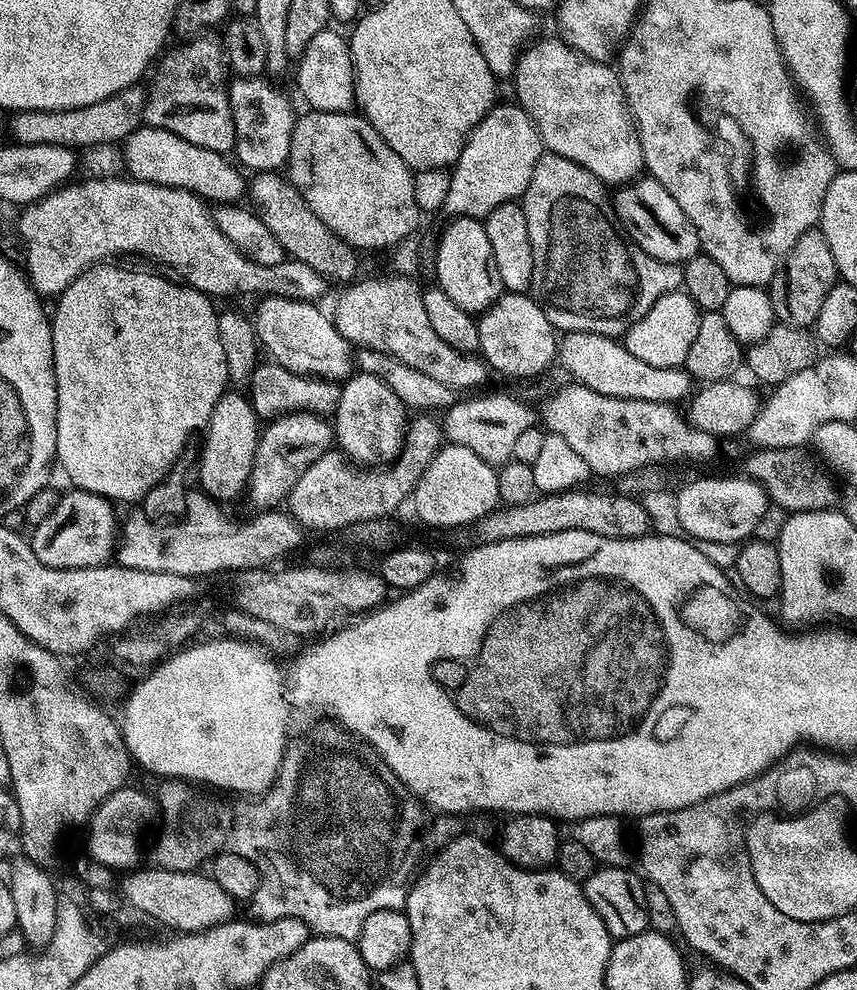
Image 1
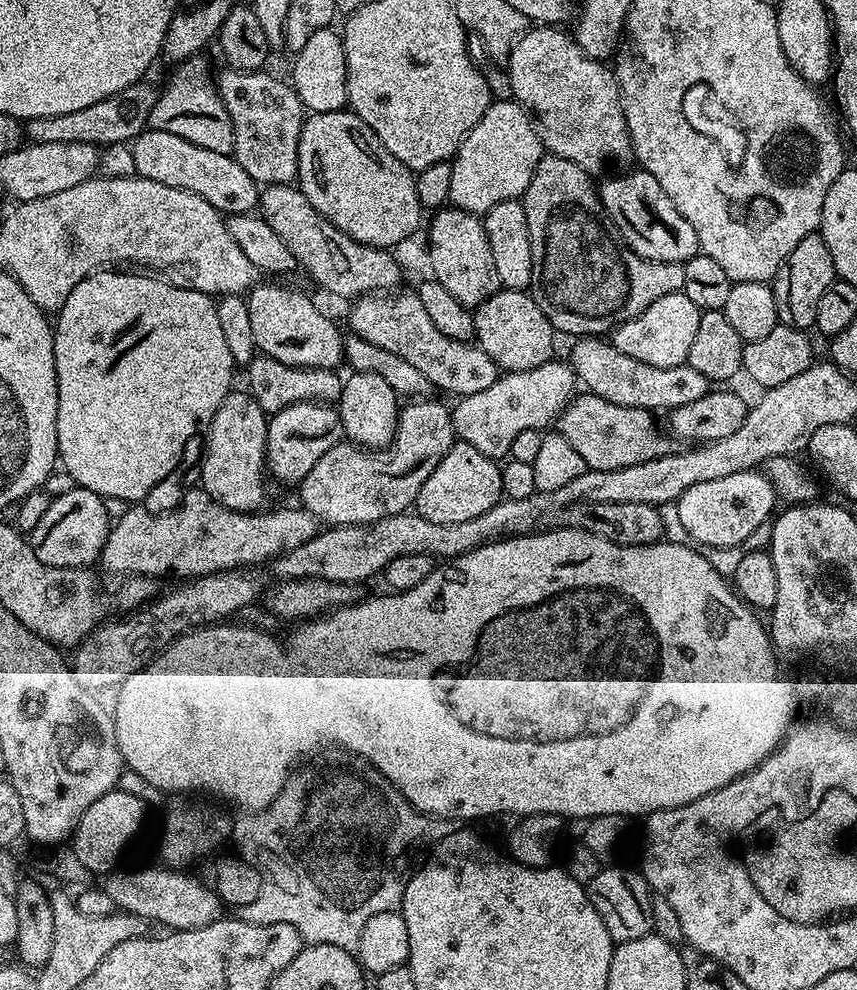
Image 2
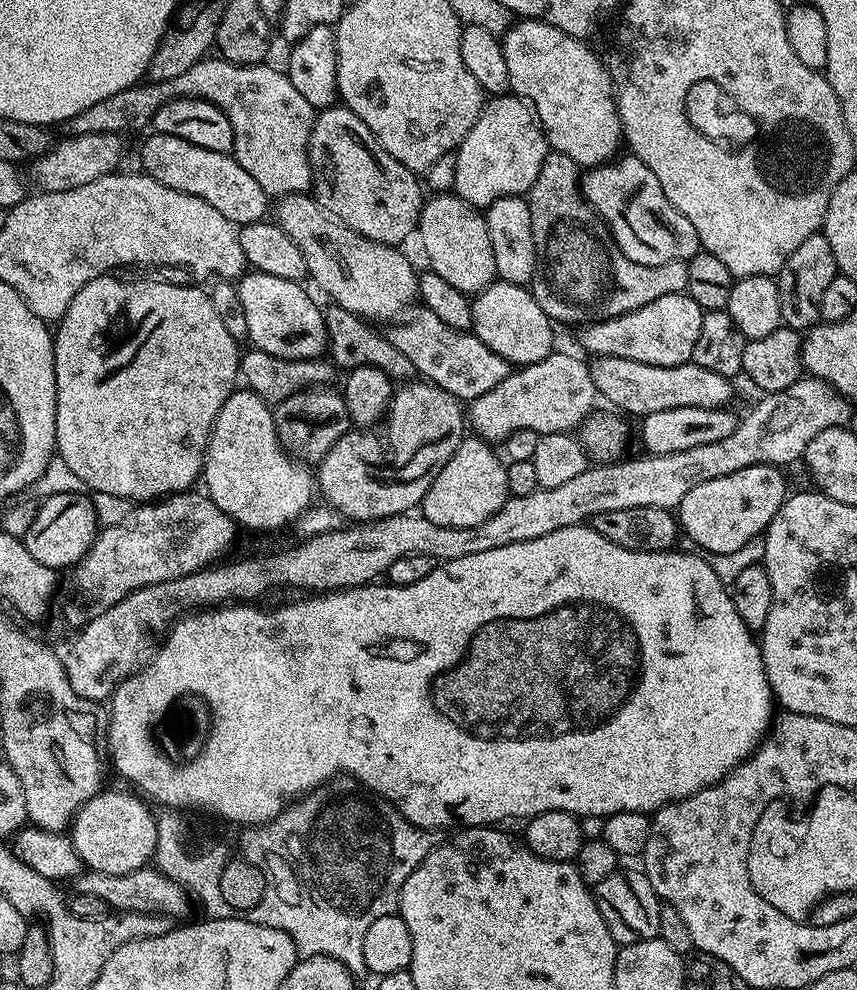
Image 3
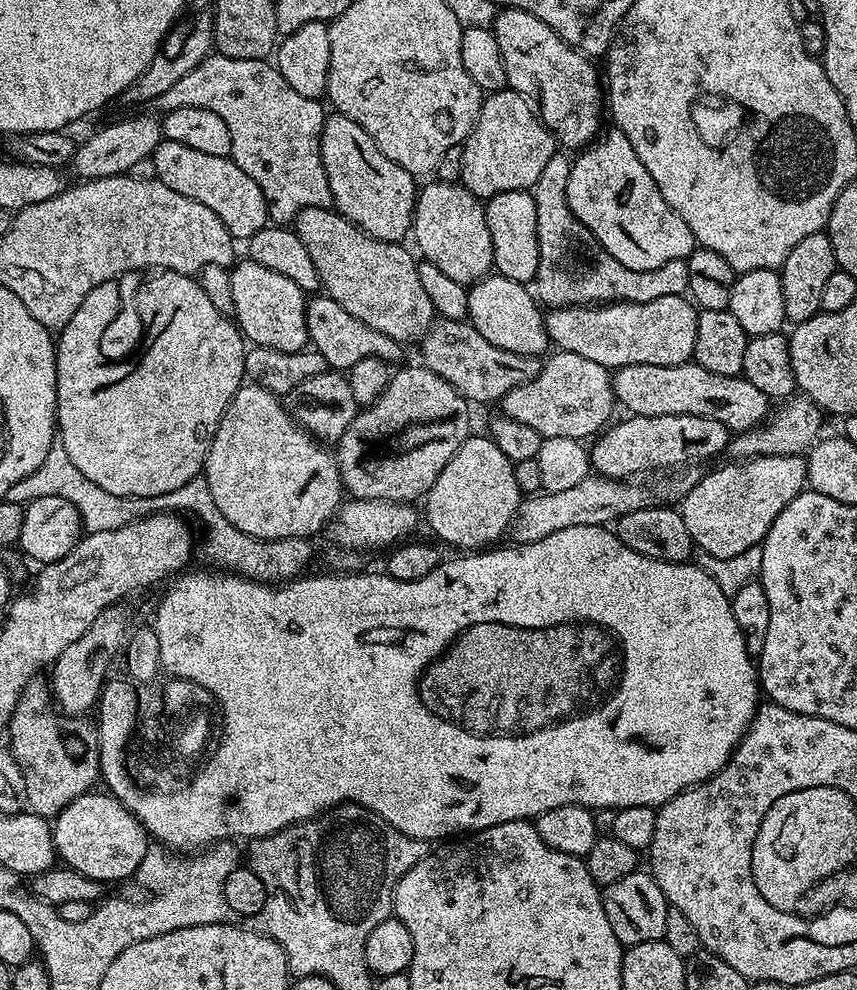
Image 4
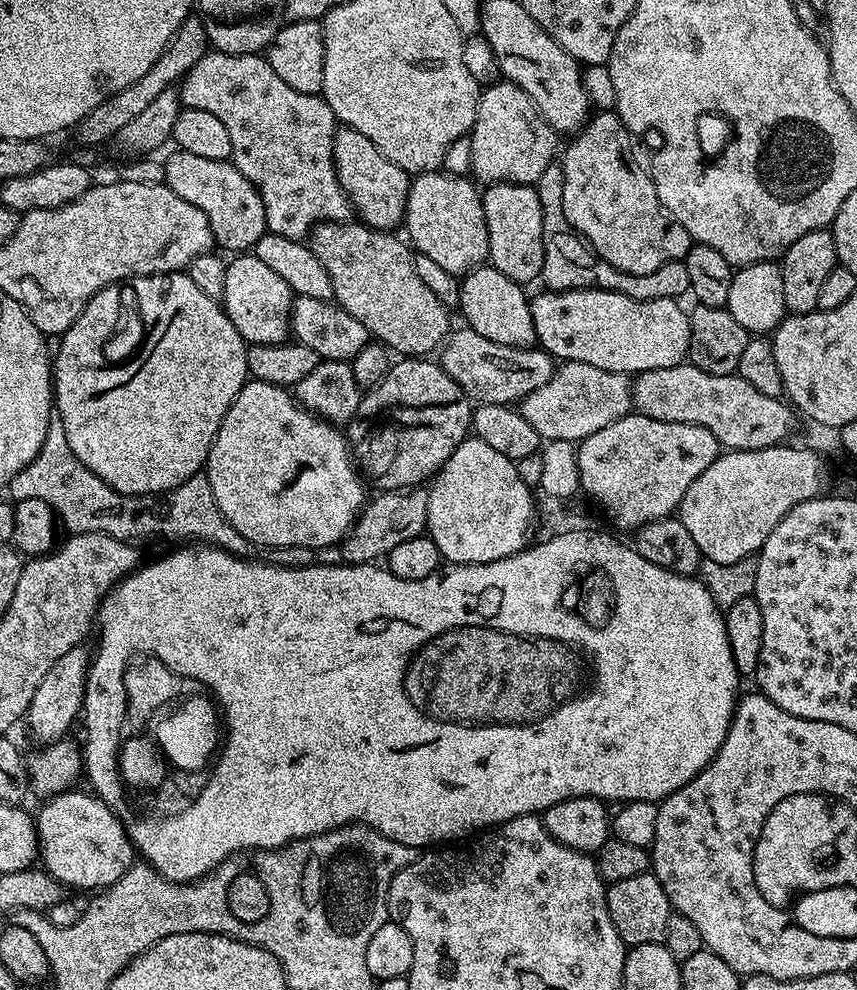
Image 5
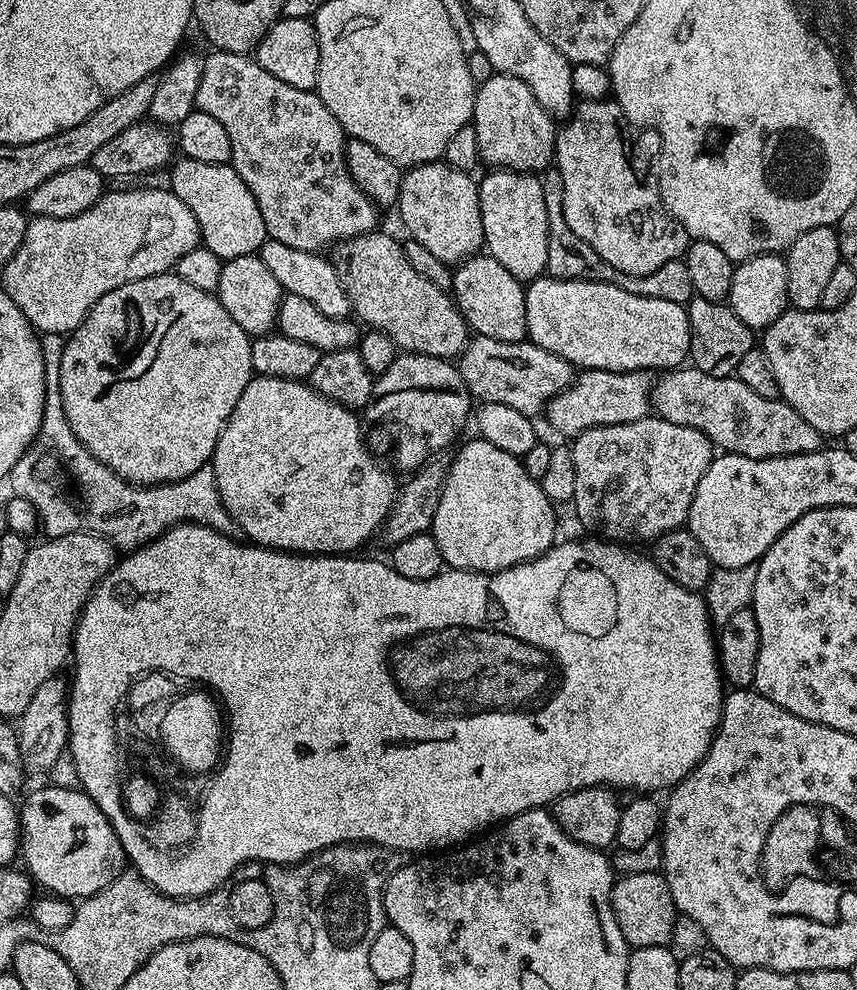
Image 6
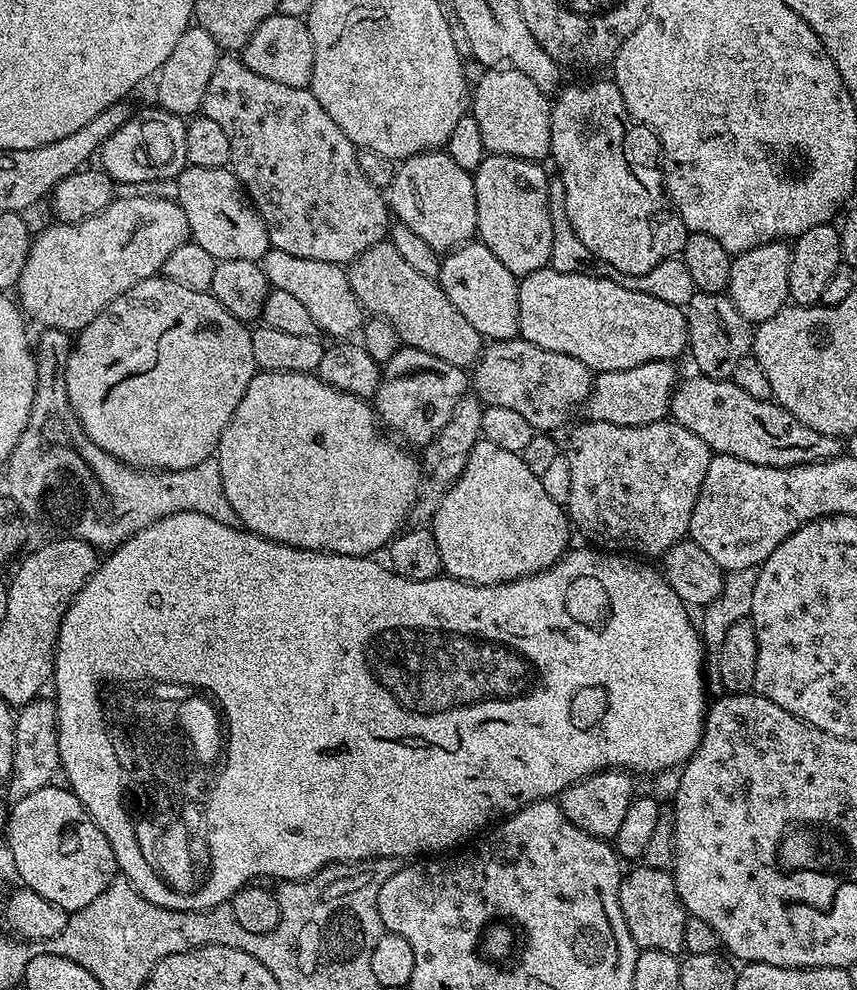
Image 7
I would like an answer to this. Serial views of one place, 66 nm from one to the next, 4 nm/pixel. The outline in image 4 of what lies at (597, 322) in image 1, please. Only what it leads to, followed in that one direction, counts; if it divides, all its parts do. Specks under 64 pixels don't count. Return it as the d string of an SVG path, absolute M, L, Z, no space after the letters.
M557 154L546 162L538 182L530 189L538 210L538 274L534 295L549 309L602 304L637 304L654 298L684 296L688 291L690 270L687 260L666 262L654 270L630 270L618 262L595 240L586 226L574 218L566 202L566 182L572 160Z

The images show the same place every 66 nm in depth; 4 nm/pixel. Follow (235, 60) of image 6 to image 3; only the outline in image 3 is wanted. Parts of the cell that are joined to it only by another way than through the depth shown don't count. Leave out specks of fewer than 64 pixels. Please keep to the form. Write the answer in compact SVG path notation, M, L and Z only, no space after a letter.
M223 58L212 59L199 60L197 64L190 66L190 70L186 70L186 74L178 74L178 78L170 78L166 82L156 80L141 82L135 84L133 88L127 88L118 94L113 94L111 98L106 98L103 102L90 106L90 110L82 110L82 114L67 121L66 128L69 128L67 131L73 136L129 134L128 132L136 132L139 128L145 127L147 129L151 125L154 114L158 114L158 110L162 110L162 106L166 106L171 100L185 98L205 100L218 106L218 110L222 110L222 114L226 114L226 118L230 122L230 130L234 134L232 152L236 161L242 166L242 170L246 170L246 174L250 174L250 178L254 178L254 182L258 182L258 186L262 186L262 190L269 198L289 196L295 192L307 193L312 186L312 167L308 157L308 143L312 127L316 121L317 109L312 108L310 102L306 102L306 98L302 98L302 94L298 94L294 82L290 82L287 71L280 69L279 72L278 69L271 68L271 63L235 64Z

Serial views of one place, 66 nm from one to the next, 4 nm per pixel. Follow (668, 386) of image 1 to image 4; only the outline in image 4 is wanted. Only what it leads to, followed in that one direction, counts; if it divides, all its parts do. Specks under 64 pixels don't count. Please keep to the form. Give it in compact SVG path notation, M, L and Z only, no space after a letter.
M689 362L686 364L675 364L674 366L626 366L618 368L612 372L612 393L616 395L616 404L625 408L625 413L634 416L665 416L666 414L698 414L702 418L714 418L718 422L722 422L722 426L726 426L729 433L739 434L749 432L751 428L755 428L764 423L770 415L770 401L766 394L762 394L762 390L758 390L758 386L750 386L750 382L744 379L743 375L723 376L722 374L710 374L710 370L706 370L701 364Z

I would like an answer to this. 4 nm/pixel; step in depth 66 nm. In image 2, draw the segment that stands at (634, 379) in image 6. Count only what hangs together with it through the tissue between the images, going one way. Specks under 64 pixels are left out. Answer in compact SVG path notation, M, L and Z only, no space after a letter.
M559 358L548 360L542 366L534 366L534 370L497 375L496 381L486 386L486 390L461 396L455 401L456 408L454 404L451 414L456 440L474 446L474 450L491 460L499 461L511 453L514 438L518 438L522 430L547 429L547 424L559 417L577 388L578 381L571 363L564 361L563 364Z

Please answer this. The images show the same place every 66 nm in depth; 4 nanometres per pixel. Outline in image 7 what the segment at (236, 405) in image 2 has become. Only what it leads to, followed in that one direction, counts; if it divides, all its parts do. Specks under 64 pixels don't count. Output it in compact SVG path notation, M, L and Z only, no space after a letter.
M263 370L257 371L256 377L250 382L250 386L246 386L246 394L242 394L242 402L238 402L238 410L234 410L234 414L230 418L230 422L226 422L226 430L222 430L222 438L216 447L216 461L218 462L218 470L222 470L222 490L226 490L226 498L230 501L230 506L234 506L234 514L237 521L247 531L258 534L267 540L273 540L279 544L289 544L295 548L305 548L311 552L326 552L333 556L366 556L371 557L376 554L376 551L387 549L388 545L392 542L392 537L397 535L405 527L404 519L407 521L412 512L413 505L416 504L416 495L420 489L420 462L414 455L411 456L407 452L409 449L403 443L395 444L392 440L383 440L380 437L382 433L381 425L378 423L378 417L374 411L373 405L369 403L363 396L355 396L349 392L338 390L334 386L330 386L326 382L322 382L320 377L311 372L265 372Z

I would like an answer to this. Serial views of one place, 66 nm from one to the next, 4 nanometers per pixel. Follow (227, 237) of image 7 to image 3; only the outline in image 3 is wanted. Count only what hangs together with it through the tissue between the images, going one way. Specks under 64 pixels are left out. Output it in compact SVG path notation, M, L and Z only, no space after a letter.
M153 131L152 136L144 140L140 148L140 160L144 163L143 171L153 176L162 186L170 186L170 190L178 190L186 194L194 194L194 198L202 198L202 202L210 202L218 214L229 224L243 226L258 224L265 219L264 211L270 208L270 198L242 170L235 155L206 150L206 146L194 146L194 142L186 142L186 138L174 138L174 134L162 134Z

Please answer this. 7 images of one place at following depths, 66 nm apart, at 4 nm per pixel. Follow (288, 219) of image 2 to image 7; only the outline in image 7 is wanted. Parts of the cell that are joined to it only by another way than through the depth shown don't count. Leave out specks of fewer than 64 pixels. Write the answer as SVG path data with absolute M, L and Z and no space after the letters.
M381 242L370 246L361 256L356 257L346 268L348 281L358 298L361 308L372 316L381 316L398 330L401 345L418 350L426 350L426 354L434 354L442 358L442 362L450 362L450 366L471 369L480 359L485 347L484 337L458 314L454 302L446 298L435 279L418 274L414 266L410 266L394 250L390 242Z

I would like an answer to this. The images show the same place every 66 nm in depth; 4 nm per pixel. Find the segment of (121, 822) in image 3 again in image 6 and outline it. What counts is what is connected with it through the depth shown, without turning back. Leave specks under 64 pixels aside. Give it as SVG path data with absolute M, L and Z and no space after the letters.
M79 787L40 788L32 792L21 803L19 811L19 855L24 856L23 867L37 885L44 887L45 893L61 898L83 898L102 891L114 878L118 878L126 868L124 847L114 830L114 826L98 810L98 806Z

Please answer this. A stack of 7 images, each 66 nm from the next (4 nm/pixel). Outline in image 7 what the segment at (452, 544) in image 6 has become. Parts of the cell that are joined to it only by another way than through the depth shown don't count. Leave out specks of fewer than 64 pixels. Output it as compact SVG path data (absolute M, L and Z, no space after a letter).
M481 439L470 450L470 458L466 458L466 466L458 478L458 482L452 484L450 491L444 495L442 502L436 508L436 513L431 518L430 527L434 538L438 542L438 554L442 554L442 569L447 575L453 576L455 580L464 580L468 584L505 584L511 580L520 580L524 576L535 576L537 572L557 564L560 557L569 551L568 532L570 533L570 521L565 509L546 490L542 490L540 478L526 467L526 462L522 462L519 452L502 450L502 446L494 446L494 442Z

